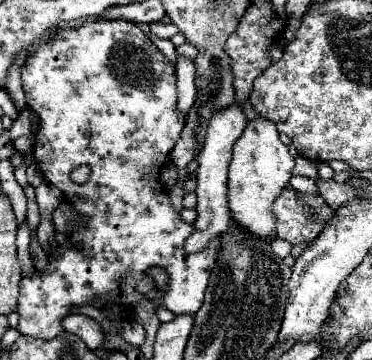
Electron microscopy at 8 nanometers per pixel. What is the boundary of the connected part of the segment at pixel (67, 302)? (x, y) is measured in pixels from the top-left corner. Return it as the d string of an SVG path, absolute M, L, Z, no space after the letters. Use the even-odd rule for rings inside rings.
M103 20L87 22L77 30L59 30L55 38L37 48L35 56L25 62L21 80L27 106L41 118L33 152L37 166L49 184L63 190L71 206L81 212L83 222L71 234L71 242L81 244L81 250L57 248L57 254L43 274L35 272L31 278L21 280L19 332L35 338L55 338L63 330L59 320L69 314L69 308L89 304L93 294L103 298L104 306L117 305L121 312L131 311L139 298L149 296L173 314L195 314L203 304L203 294L221 242L217 238L205 252L185 254L183 242L193 232L193 226L181 220L179 212L171 206L169 194L159 184L159 168L167 162L167 154L185 124L185 120L177 116L177 78L171 62L137 24L127 20ZM121 78L131 78L131 94L123 92ZM81 164L91 166L91 178L87 184L80 185L75 184L69 174ZM151 266L161 266L169 272L167 294L159 294L153 288L147 276Z

